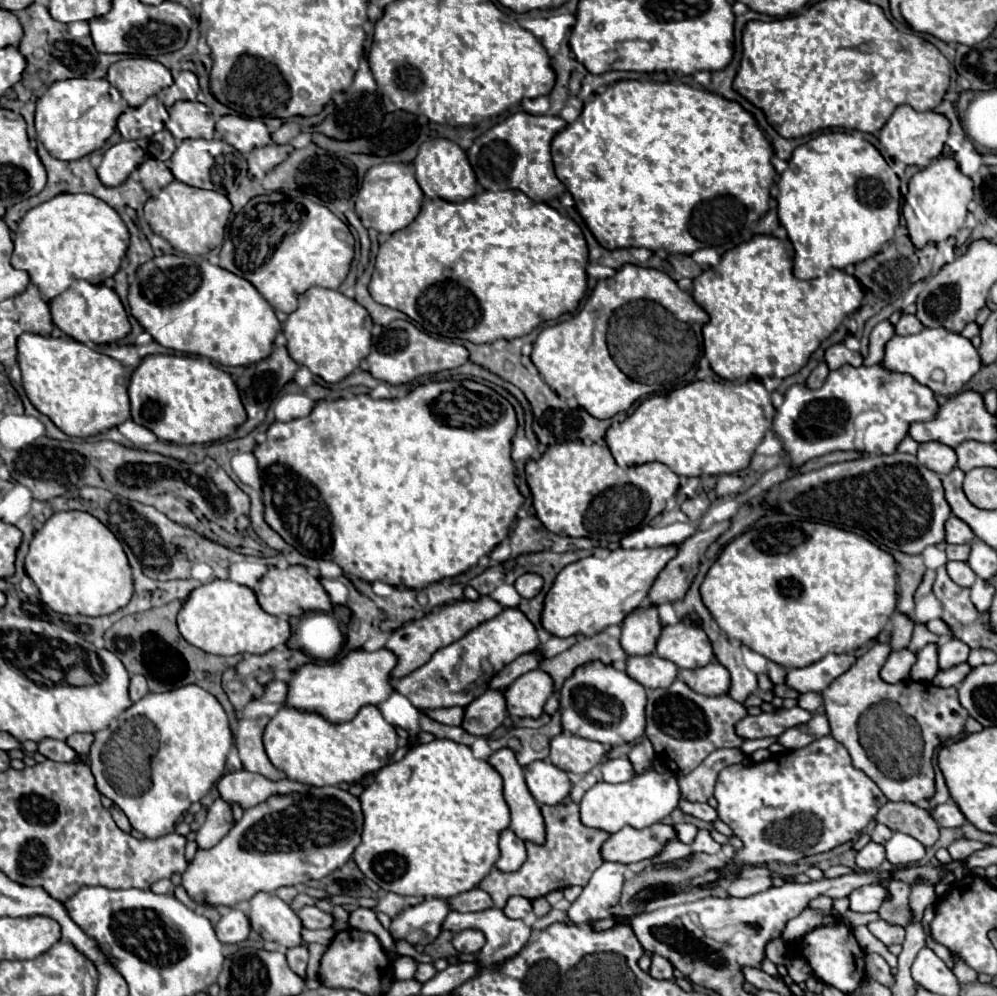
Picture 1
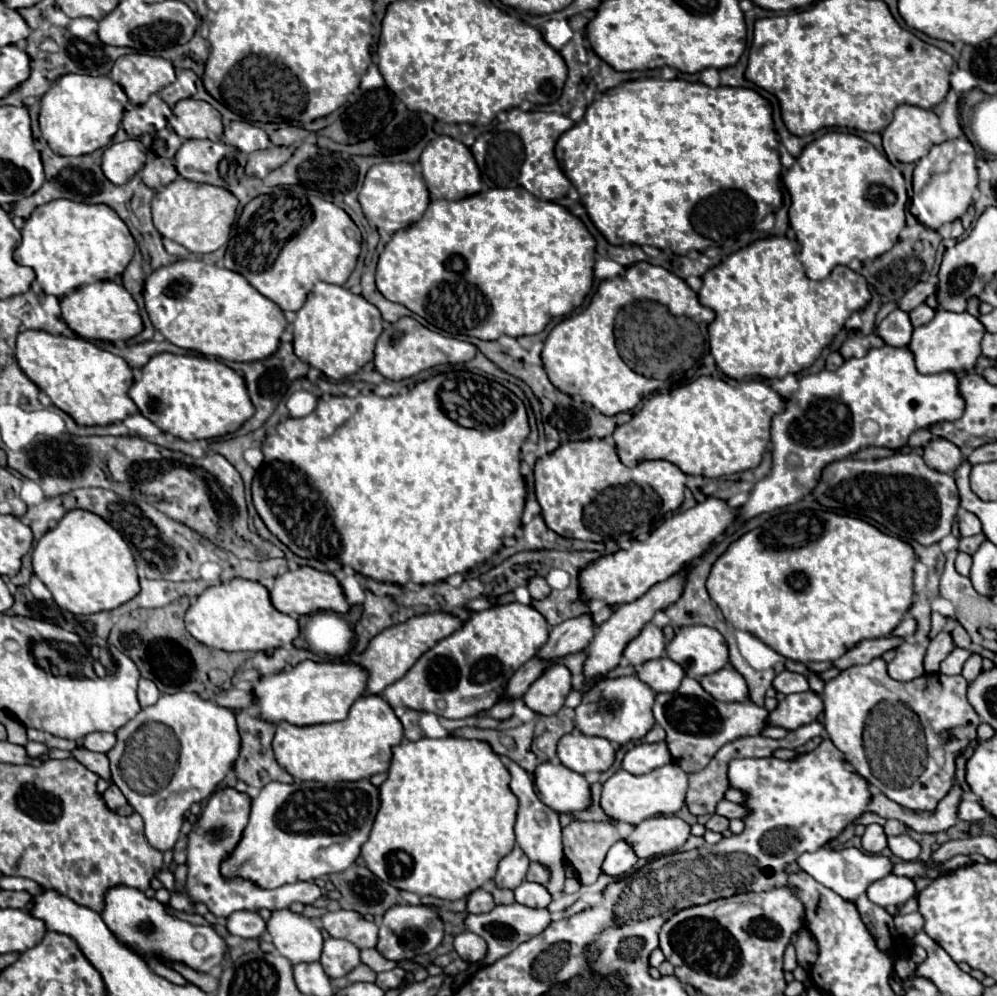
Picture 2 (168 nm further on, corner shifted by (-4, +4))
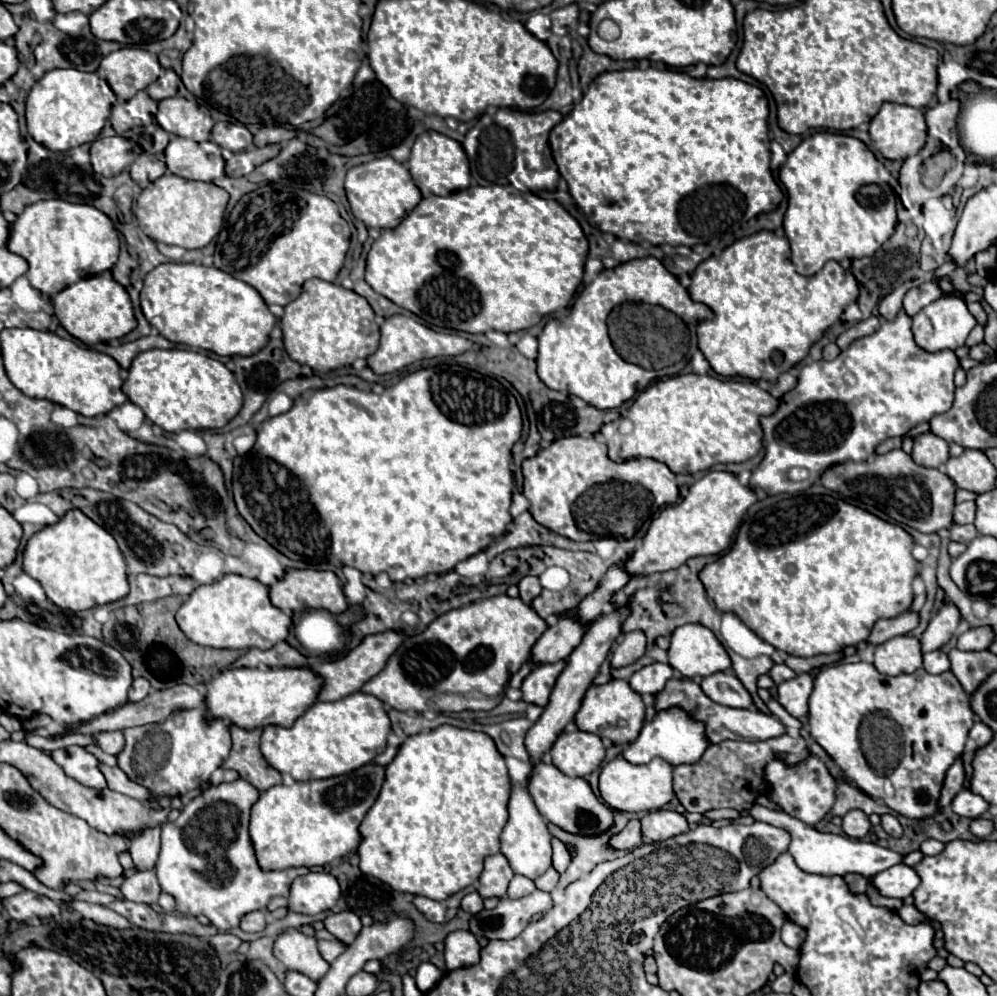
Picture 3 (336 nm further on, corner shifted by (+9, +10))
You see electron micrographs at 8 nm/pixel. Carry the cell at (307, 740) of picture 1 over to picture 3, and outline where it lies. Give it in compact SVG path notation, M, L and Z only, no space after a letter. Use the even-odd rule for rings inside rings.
M352 693L338 701L318 701L290 729L268 725L262 731L262 755L280 773L290 773L296 781L326 779L350 773L386 749L390 719L382 701L368 693Z

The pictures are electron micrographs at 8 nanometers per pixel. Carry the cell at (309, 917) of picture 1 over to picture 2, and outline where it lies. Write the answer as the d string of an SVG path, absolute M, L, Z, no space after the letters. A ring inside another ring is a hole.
M329 911L323 917L323 927L335 939L347 939L359 949L375 947L377 945L377 923L363 919L357 911Z

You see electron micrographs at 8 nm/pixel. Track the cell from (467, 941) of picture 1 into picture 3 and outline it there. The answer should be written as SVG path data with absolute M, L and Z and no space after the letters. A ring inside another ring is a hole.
M452 931L444 941L446 969L454 971L458 967L470 967L480 959L480 945L470 931Z

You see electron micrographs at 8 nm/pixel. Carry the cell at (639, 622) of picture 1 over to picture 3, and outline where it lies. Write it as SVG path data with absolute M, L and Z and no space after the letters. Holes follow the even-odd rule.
M628 631L618 639L616 647L612 649L610 665L612 667L630 665L636 659L640 659L644 651L646 651L646 635L642 631Z

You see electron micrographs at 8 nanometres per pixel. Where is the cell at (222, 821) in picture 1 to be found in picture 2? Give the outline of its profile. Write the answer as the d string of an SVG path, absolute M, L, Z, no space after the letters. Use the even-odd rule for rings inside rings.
M225 787L215 791L205 809L201 811L197 823L193 825L187 841L187 881L185 891L191 903L203 903L215 917L229 917L235 911L259 911L259 909L287 909L291 903L299 901L303 905L313 903L323 895L323 891L313 881L299 881L287 883L275 889L263 889L253 881L243 881L243 877L223 877L221 875L221 861L231 855L231 849L239 845L239 837L249 821L251 813L251 795L241 793L237 789Z

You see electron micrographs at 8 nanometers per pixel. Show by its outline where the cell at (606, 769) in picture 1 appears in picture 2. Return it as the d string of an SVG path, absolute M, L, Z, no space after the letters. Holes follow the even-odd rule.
M665 741L641 743L641 745L635 745L631 751L627 751L627 755L623 759L623 769L633 775L643 775L643 773L663 767L671 761L673 761L673 757L671 757Z

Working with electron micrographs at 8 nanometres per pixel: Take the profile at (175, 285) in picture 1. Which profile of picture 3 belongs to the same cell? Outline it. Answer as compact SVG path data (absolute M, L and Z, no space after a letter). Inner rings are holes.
M162 263L156 269L152 269L144 277L144 287L140 291L140 307L148 323L156 327L158 333L168 341L184 343L196 349L206 349L216 355L258 353L268 343L270 331L276 323L276 317L270 313L268 305L256 289L216 267L206 267L200 263Z

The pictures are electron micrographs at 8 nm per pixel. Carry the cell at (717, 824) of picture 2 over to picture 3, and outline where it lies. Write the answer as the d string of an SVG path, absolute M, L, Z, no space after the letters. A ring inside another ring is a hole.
M710 809L704 813L706 819L712 819L712 821L718 821L718 819L736 819L740 817L738 811L734 809Z

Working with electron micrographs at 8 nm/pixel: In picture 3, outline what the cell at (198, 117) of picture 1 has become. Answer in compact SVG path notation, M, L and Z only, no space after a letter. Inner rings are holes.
M184 97L162 99L158 103L156 119L168 133L194 141L208 141L214 127L210 111L198 101L188 101Z

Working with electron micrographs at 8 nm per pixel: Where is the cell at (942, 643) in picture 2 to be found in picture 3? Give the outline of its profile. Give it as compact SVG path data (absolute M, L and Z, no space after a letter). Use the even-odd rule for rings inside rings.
M944 605L938 613L934 613L934 617L930 619L926 631L920 637L922 643L922 651L936 651L942 645L946 645L950 641L950 637L956 633L956 629L960 627L960 613L954 605Z

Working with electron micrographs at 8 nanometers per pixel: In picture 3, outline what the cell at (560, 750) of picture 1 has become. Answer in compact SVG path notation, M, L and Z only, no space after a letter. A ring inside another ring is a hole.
M584 731L560 733L550 753L552 763L570 777L590 775L604 759L604 747L600 737Z

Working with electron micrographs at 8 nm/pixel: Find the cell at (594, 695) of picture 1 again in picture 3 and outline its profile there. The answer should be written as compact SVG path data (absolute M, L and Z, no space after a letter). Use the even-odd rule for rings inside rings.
M612 679L604 685L590 685L588 691L584 693L584 699L574 717L574 723L578 725L580 731L588 731L588 733L598 731L600 737L608 737L612 743L620 743L620 745L632 743L644 725L644 701L624 679ZM618 721L624 721L624 725L616 727ZM600 727L606 727L606 729L600 731Z

